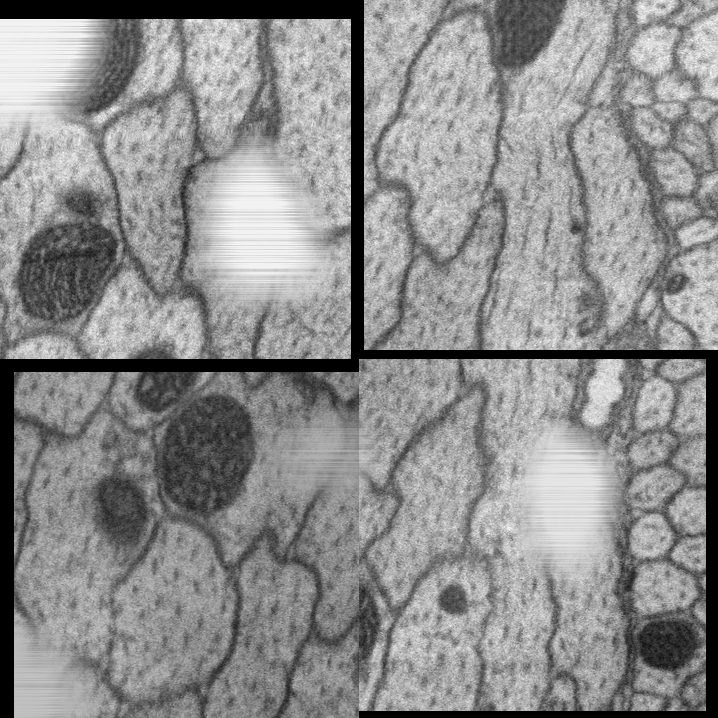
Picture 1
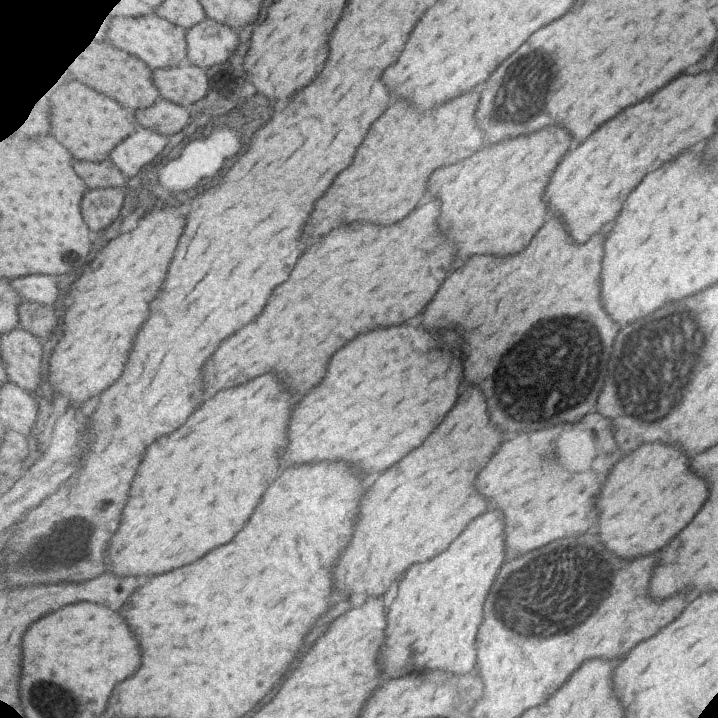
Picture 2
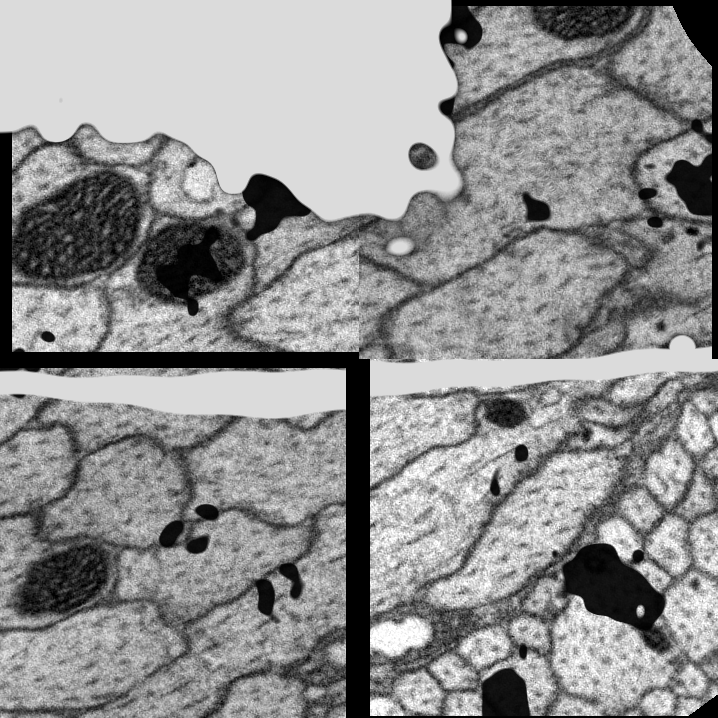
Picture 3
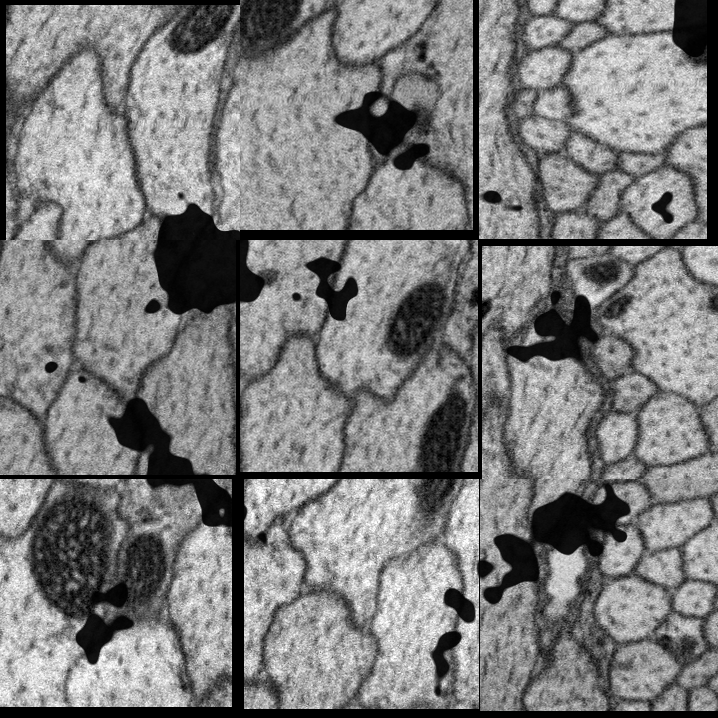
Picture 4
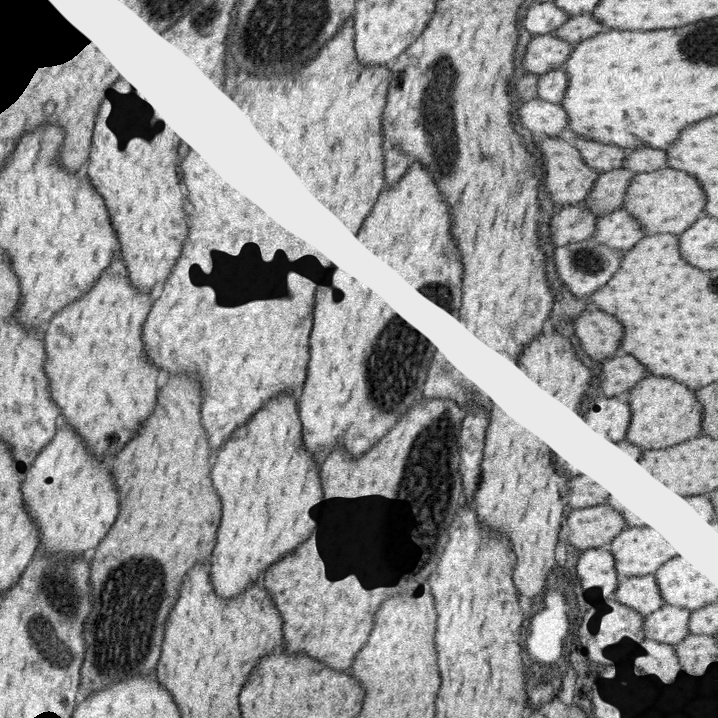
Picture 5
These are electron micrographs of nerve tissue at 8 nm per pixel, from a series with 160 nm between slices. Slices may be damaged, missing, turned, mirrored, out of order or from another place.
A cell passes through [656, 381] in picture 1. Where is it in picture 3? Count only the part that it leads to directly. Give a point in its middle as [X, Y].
[479, 647]

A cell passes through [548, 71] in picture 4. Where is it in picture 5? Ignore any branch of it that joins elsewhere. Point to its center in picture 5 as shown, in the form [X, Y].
[543, 53]

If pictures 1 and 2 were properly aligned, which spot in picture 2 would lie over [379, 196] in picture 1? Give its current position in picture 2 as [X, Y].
[265, 482]

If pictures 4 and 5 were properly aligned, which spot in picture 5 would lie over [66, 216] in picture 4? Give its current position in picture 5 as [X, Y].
[45, 229]

